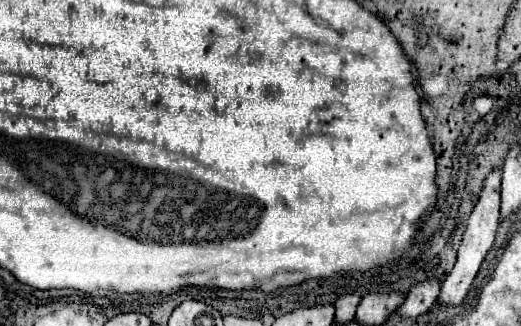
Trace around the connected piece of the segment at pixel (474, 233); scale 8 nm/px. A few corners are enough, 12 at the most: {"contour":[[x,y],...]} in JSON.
{"contour":[[494,168],[468,218],[442,304],[460,304],[494,244],[500,176]]}

